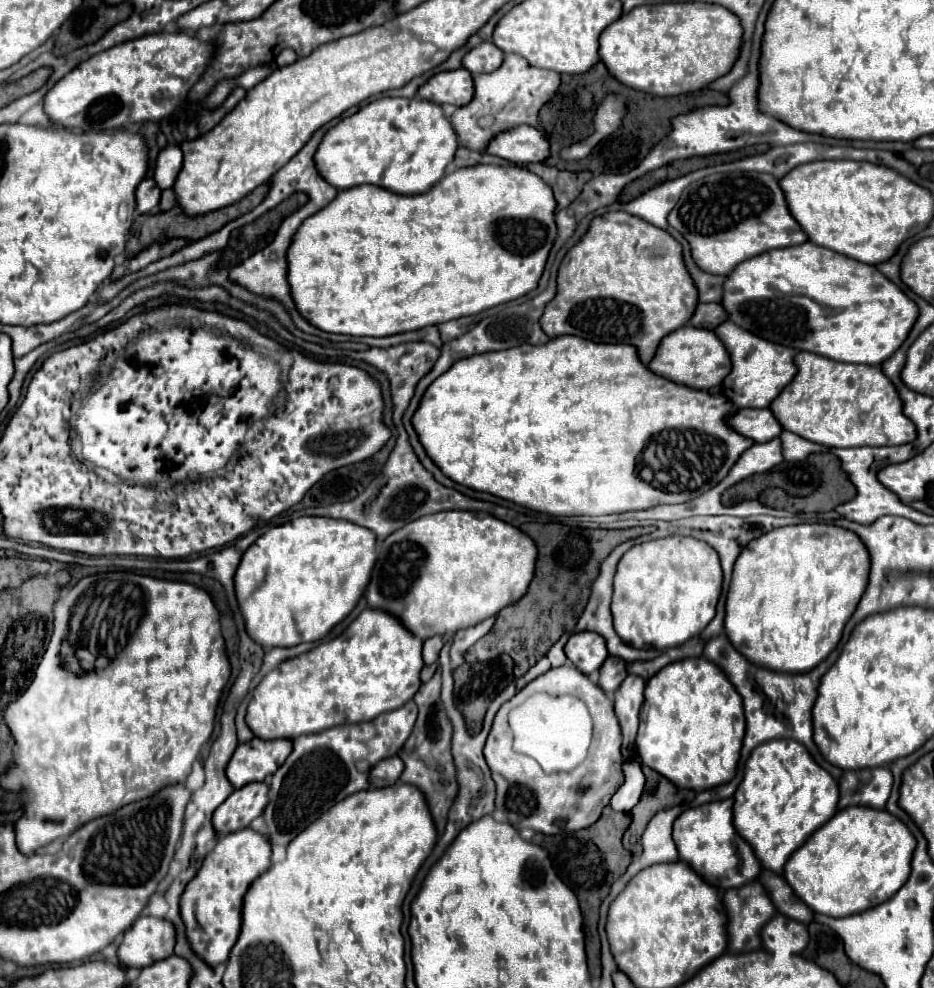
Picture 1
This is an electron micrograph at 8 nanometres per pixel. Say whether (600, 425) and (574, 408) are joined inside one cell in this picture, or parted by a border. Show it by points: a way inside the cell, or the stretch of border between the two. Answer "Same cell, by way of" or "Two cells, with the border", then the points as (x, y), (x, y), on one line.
Same cell, by way of (587, 420)

